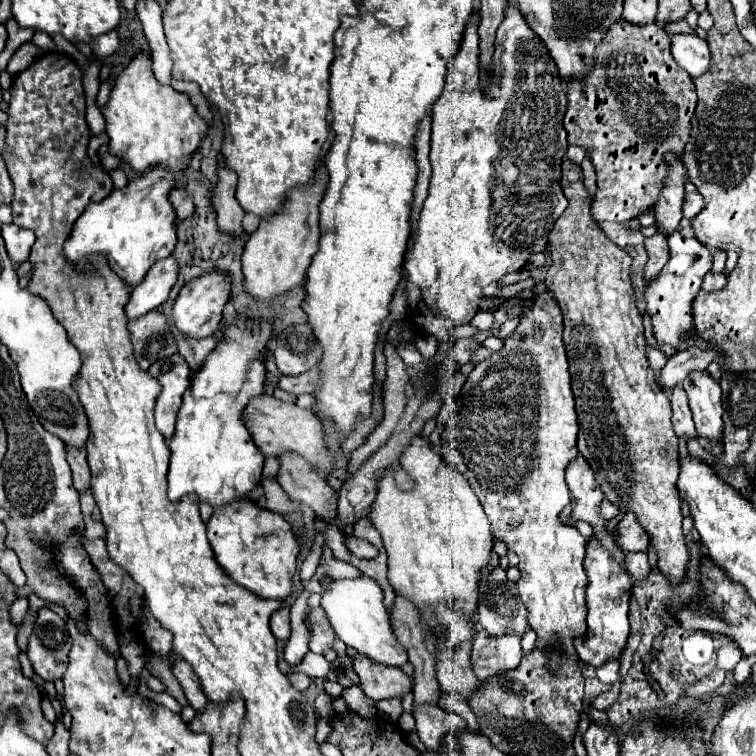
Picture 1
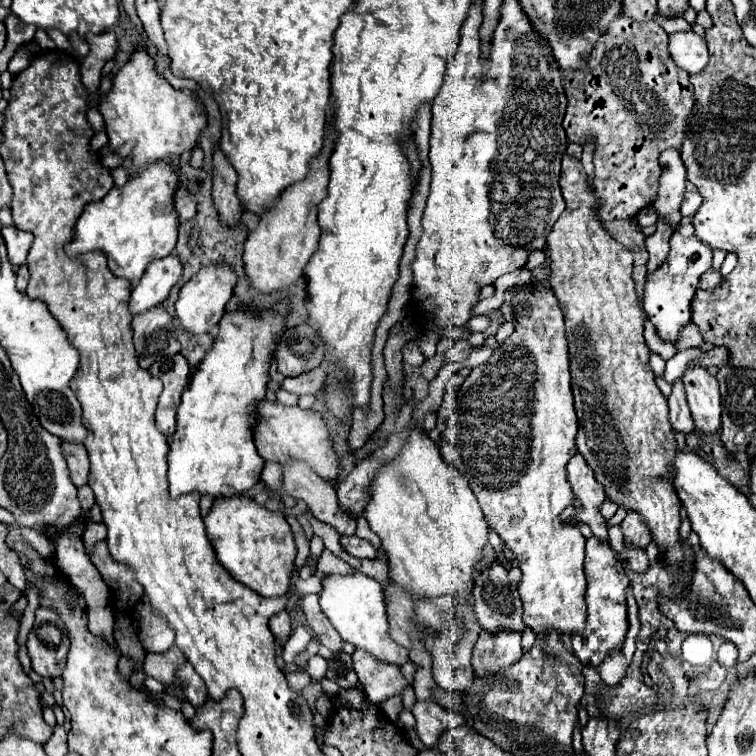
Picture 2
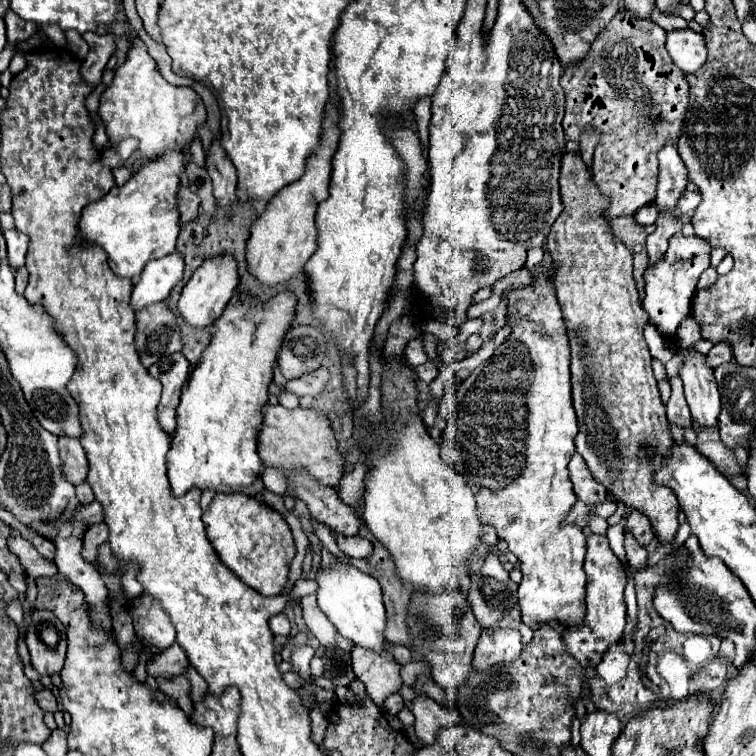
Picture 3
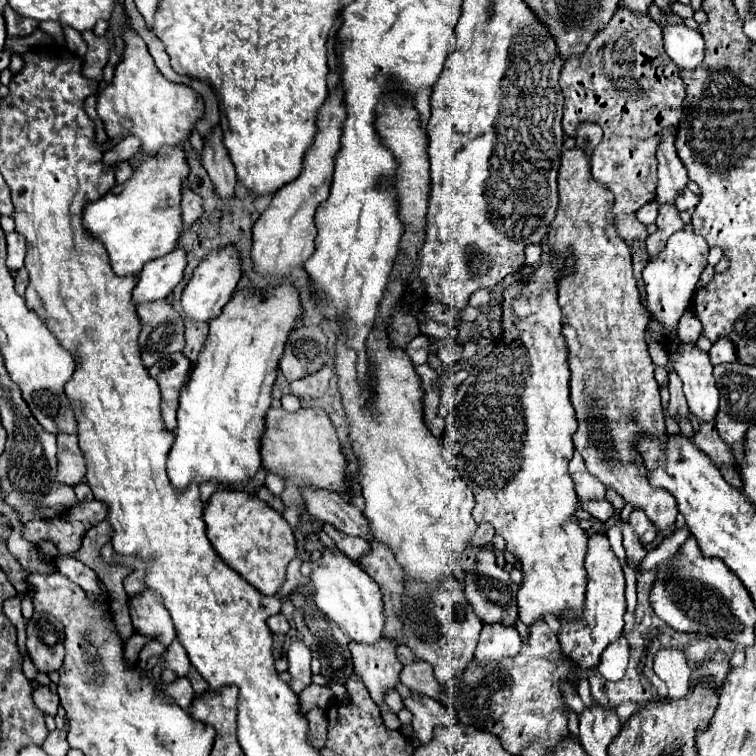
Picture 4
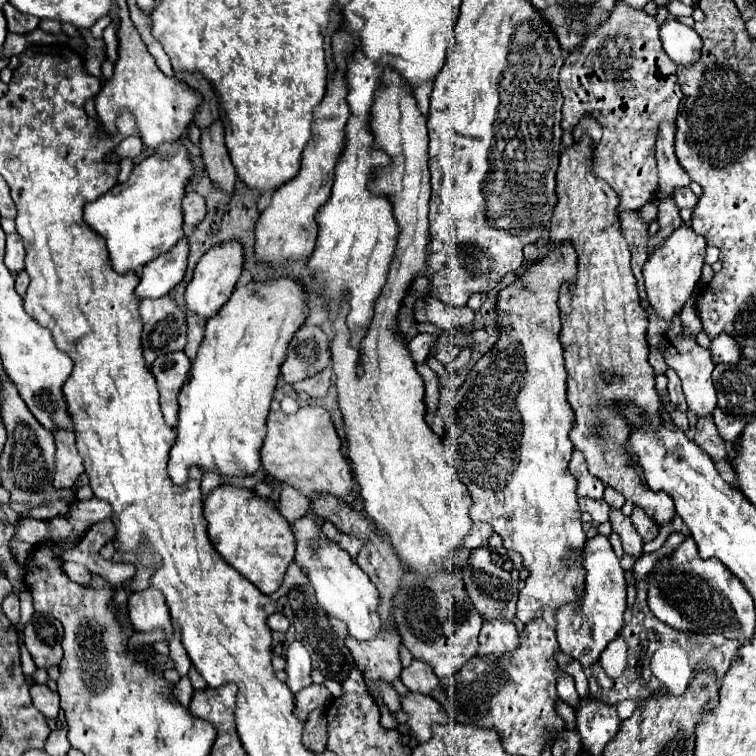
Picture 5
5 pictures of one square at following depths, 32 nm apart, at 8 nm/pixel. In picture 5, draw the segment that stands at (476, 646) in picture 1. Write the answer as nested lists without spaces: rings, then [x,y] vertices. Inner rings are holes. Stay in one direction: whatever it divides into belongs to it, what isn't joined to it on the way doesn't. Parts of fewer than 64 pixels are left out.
[[[492,620],[484,622],[480,630],[480,646],[478,656],[502,656],[510,654],[518,648],[520,636],[514,624],[508,624],[506,620]]]

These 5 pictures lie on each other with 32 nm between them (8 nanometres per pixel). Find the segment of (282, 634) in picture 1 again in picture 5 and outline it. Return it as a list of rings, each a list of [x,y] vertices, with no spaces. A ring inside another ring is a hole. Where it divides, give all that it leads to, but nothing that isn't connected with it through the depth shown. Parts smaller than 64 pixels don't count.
[[[276,612],[276,614],[272,614],[272,616],[268,618],[268,626],[270,626],[270,630],[274,630],[274,632],[286,632],[286,630],[288,630],[288,620],[284,618],[284,614]]]

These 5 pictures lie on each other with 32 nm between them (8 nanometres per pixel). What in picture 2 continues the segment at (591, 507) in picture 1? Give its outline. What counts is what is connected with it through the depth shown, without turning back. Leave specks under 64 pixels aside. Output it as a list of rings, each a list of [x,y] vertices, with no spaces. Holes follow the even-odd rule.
[[[576,454],[568,462],[568,484],[574,498],[580,502],[580,508],[574,510],[574,520],[586,522],[592,528],[592,534],[610,546],[606,520],[598,512],[606,494],[604,488],[600,488],[600,484],[596,482],[592,468],[582,460],[580,454]]]

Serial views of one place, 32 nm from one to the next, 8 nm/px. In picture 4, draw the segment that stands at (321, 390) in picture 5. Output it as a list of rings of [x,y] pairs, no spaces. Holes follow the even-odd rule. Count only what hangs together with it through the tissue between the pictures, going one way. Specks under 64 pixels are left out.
[[[324,366],[324,368],[320,368],[318,372],[314,372],[314,374],[310,374],[310,376],[304,376],[304,378],[300,378],[300,380],[290,382],[290,390],[292,390],[296,396],[308,394],[308,396],[312,396],[312,398],[318,398],[318,396],[322,396],[322,394],[326,392],[330,378],[332,378],[332,370],[330,370],[328,366]]]

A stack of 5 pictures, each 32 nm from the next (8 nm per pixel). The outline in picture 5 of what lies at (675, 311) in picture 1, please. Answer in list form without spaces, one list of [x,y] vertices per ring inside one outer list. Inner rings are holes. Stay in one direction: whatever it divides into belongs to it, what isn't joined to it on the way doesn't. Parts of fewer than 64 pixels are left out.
[[[682,226],[676,232],[672,232],[672,236],[654,254],[650,254],[650,260],[648,264],[644,264],[642,274],[646,282],[648,302],[652,310],[658,314],[658,318],[670,324],[674,316],[682,312],[684,304],[694,294],[694,288],[700,280],[704,256],[706,256],[706,240],[688,226]]]

